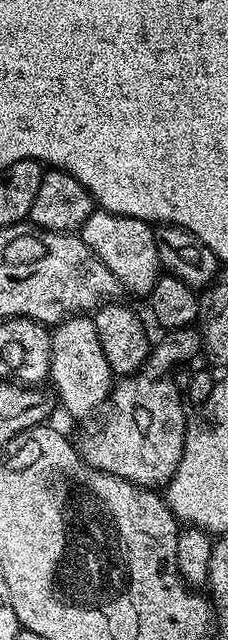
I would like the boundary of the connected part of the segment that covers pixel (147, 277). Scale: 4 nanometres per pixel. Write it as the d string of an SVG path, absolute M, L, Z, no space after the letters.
M95 208L92 215L82 224L80 236L83 243L116 275L119 286L142 299L149 298L152 287L156 287L160 274L163 272L160 255L156 251L154 238L155 226L148 221L141 221L128 215L116 215L106 209Z

